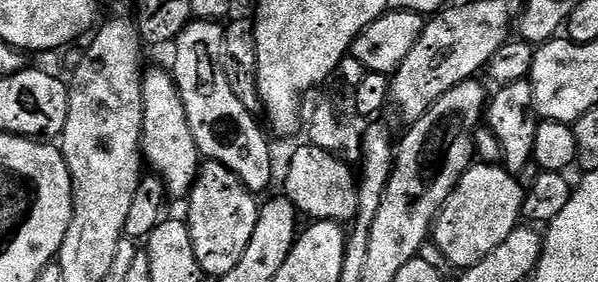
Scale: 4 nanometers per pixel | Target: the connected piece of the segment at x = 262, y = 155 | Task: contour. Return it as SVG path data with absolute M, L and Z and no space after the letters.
M191 19L186 29L180 33L178 39L173 41L174 68L172 75L178 86L178 93L182 95L184 102L184 114L188 114L188 126L192 130L192 138L196 142L199 153L206 160L215 160L224 165L244 186L255 194L262 194L262 191L274 180L274 156L270 153L270 144L262 133L260 125L254 121L252 113L246 109L246 104L234 93L232 77L224 63L226 51L226 30L221 23L213 20Z

